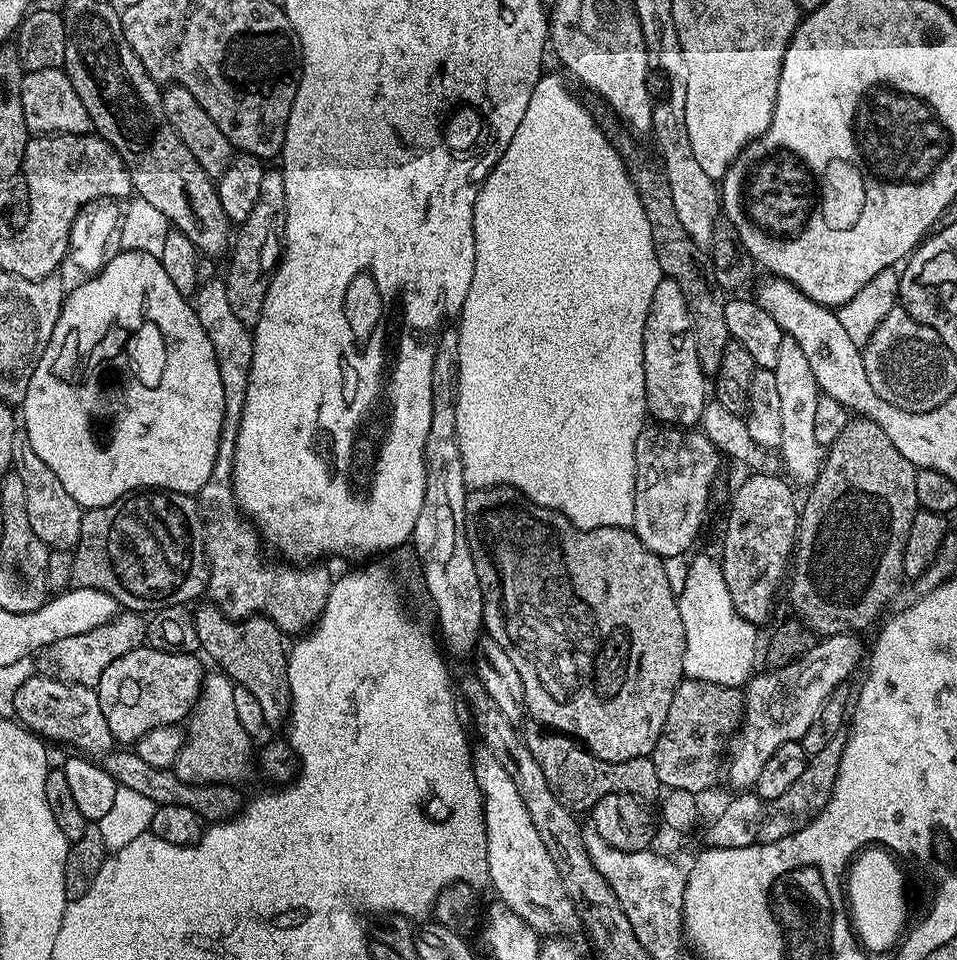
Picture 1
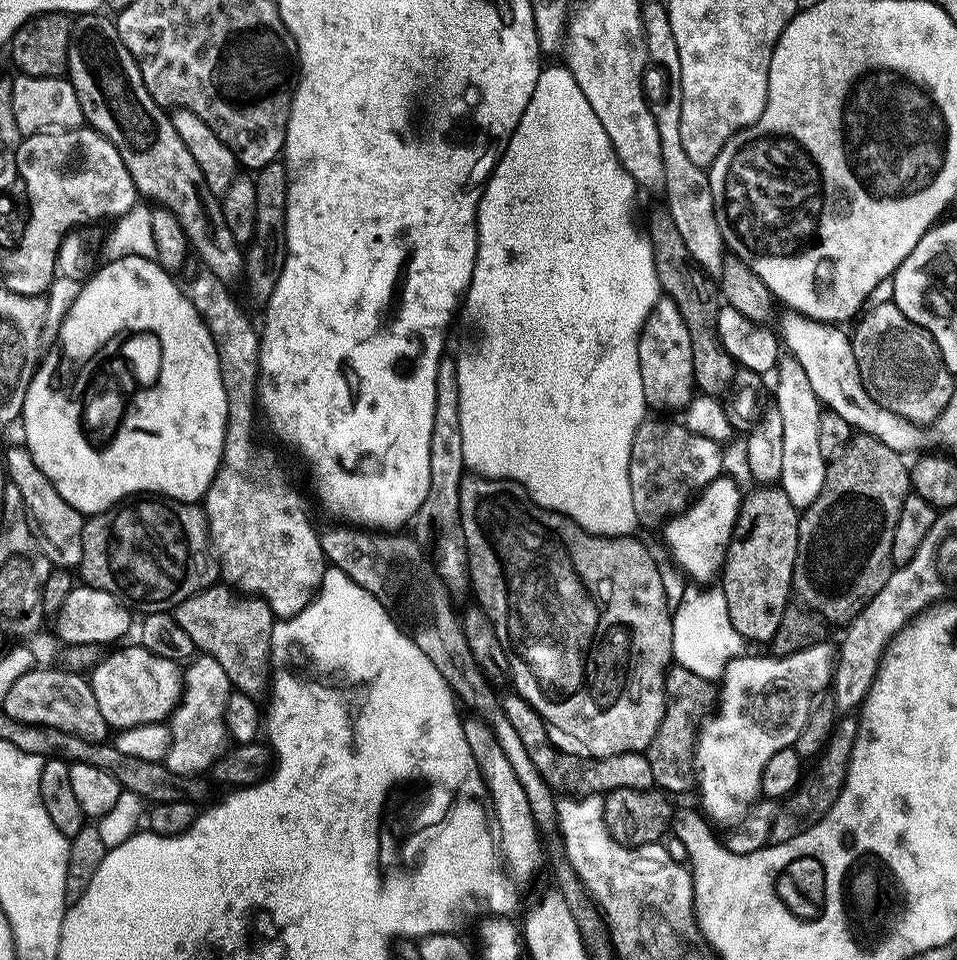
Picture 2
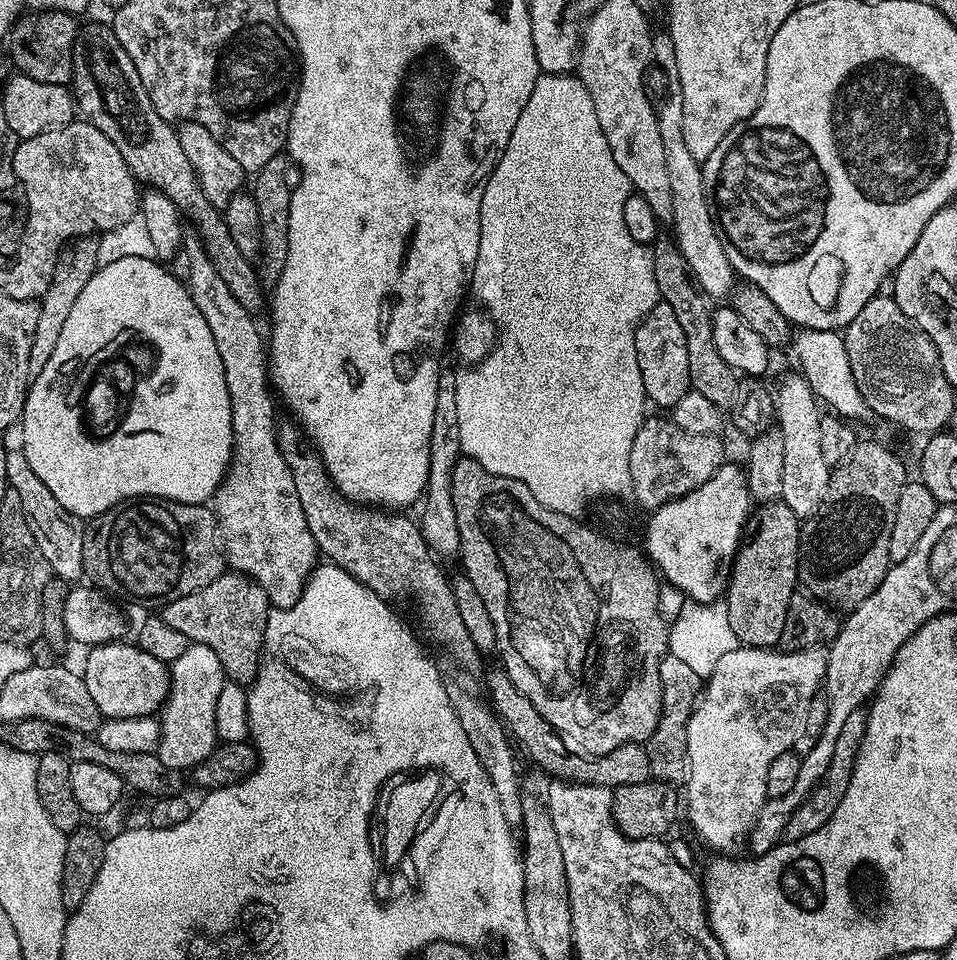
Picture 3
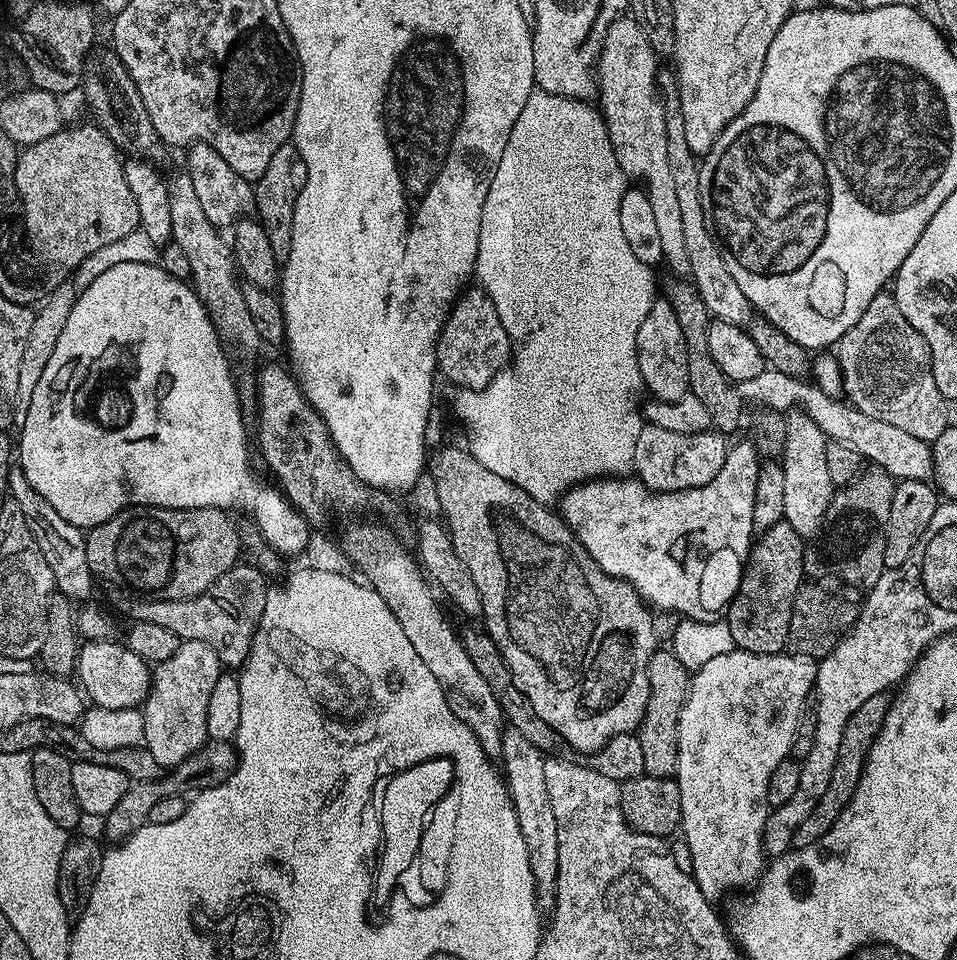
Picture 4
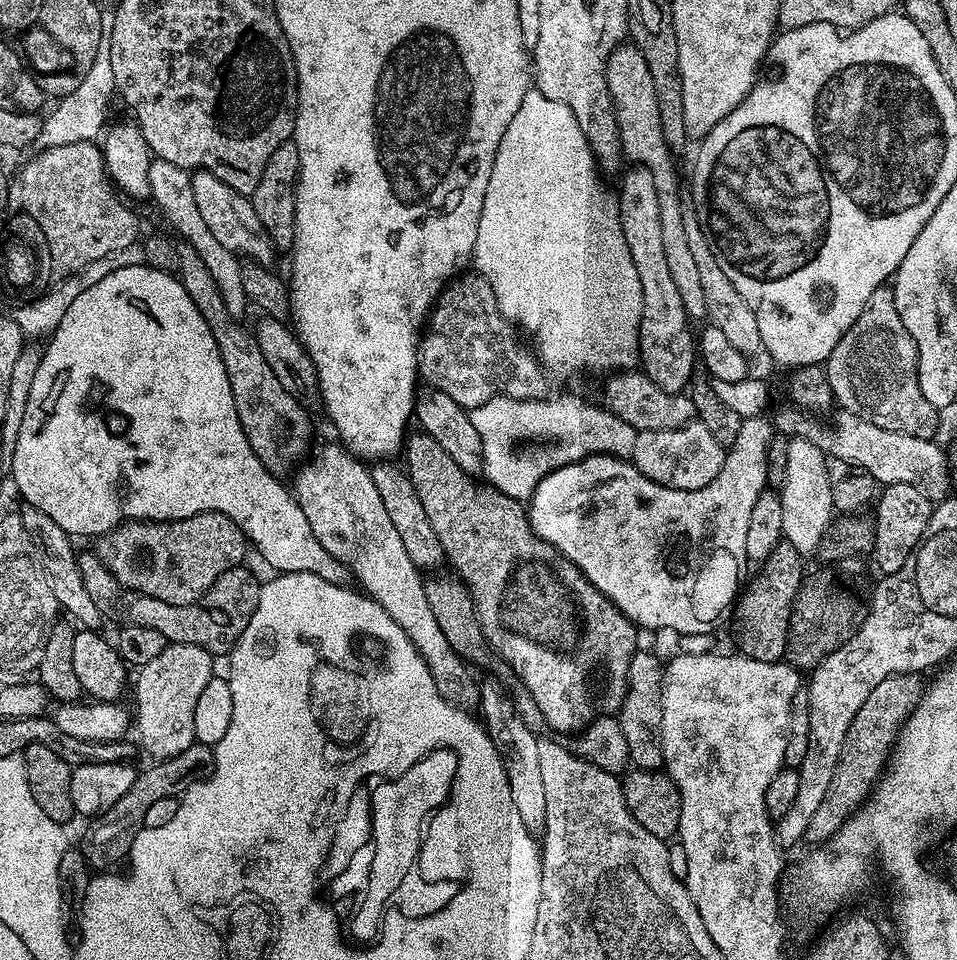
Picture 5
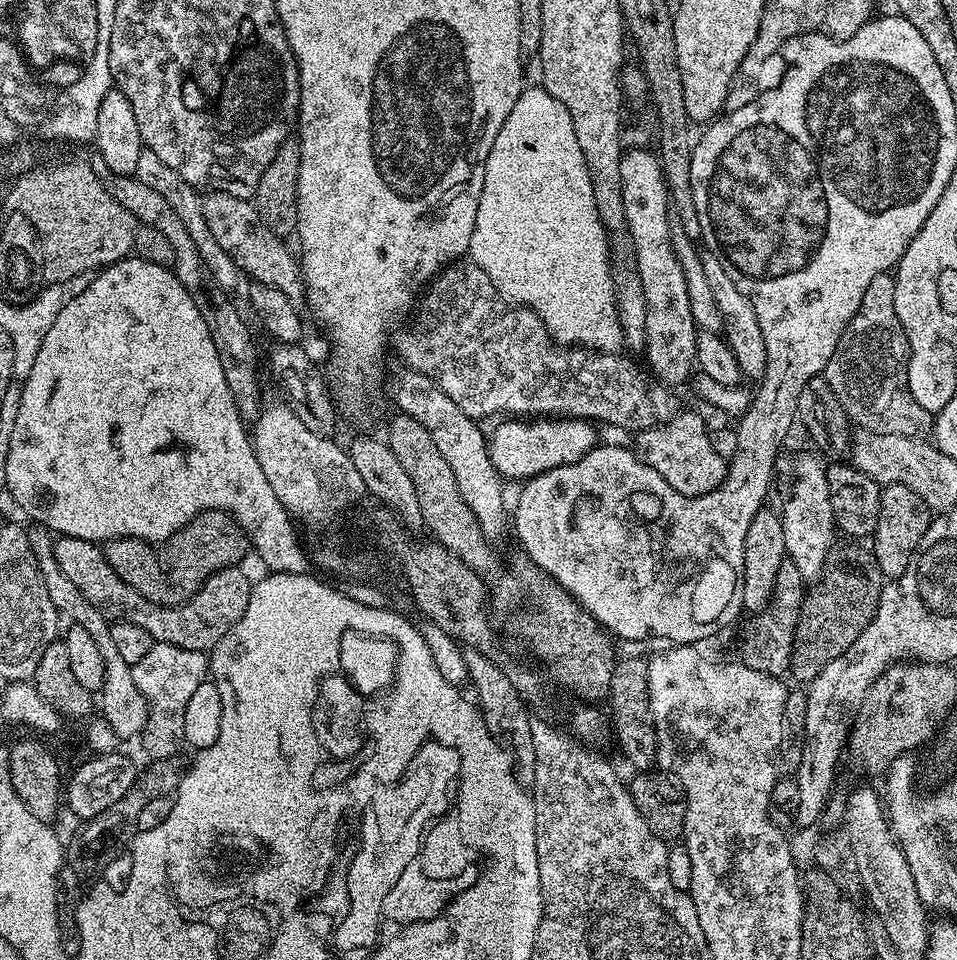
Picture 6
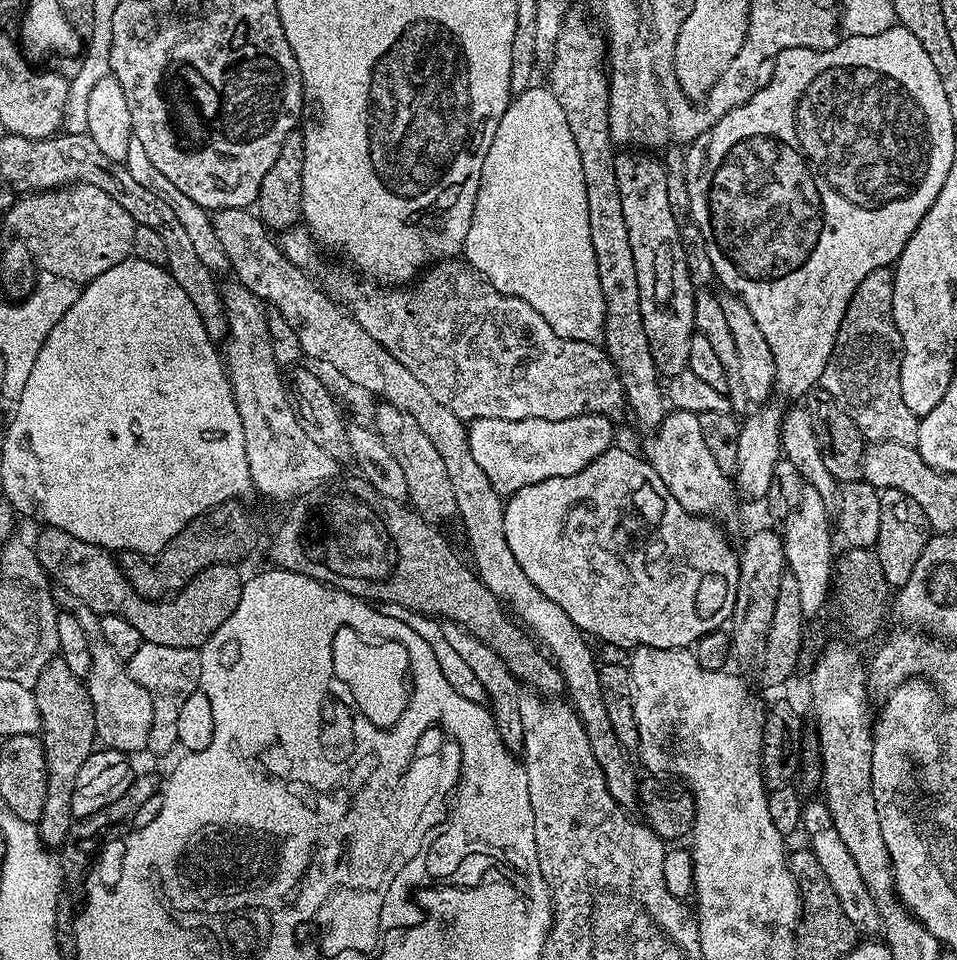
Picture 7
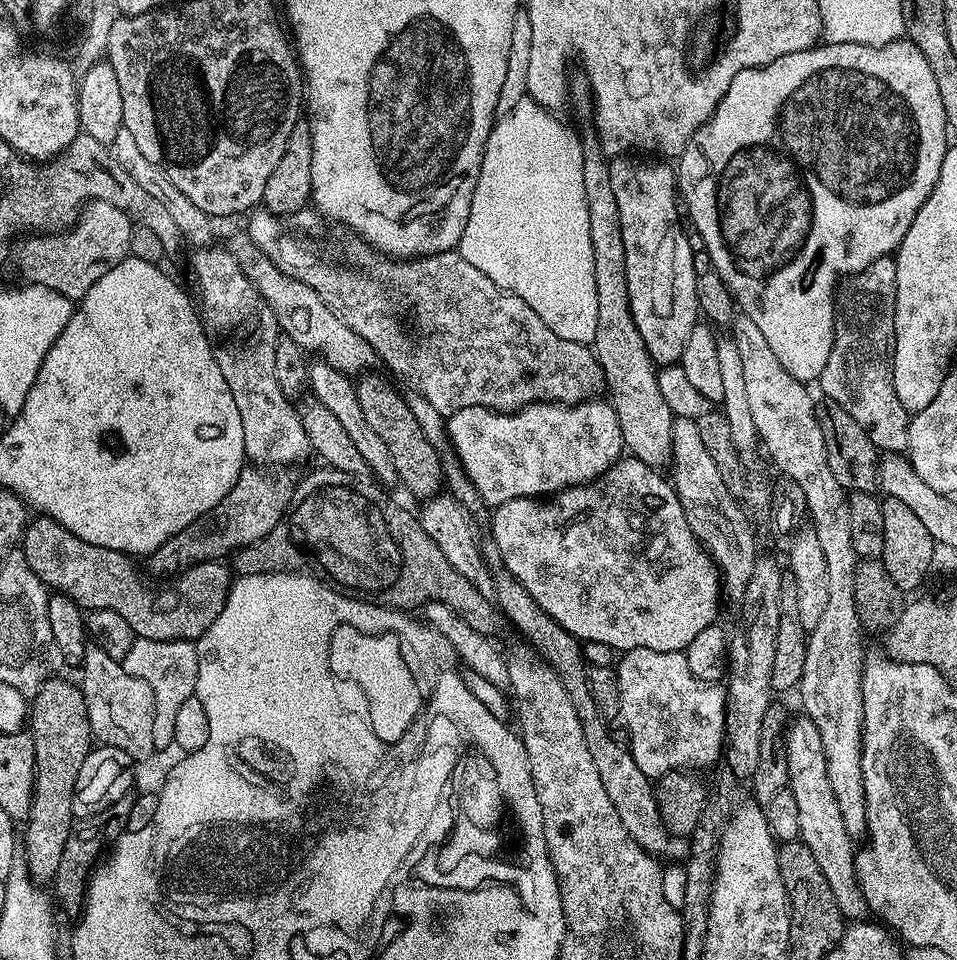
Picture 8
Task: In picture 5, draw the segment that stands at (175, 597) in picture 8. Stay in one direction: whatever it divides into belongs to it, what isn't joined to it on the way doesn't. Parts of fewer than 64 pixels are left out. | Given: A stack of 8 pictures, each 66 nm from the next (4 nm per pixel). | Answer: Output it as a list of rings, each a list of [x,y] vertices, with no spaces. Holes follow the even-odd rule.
[[[81,551],[78,563],[82,570],[82,582],[86,582],[86,594],[90,594],[90,602],[98,606],[101,617],[120,620],[121,625],[150,626],[150,630],[158,630],[173,644],[203,644],[213,654],[227,653],[235,645],[258,606],[261,581],[255,580],[244,566],[223,572],[200,600],[186,606],[174,606],[124,588],[110,574],[110,570],[106,570],[95,551]]]

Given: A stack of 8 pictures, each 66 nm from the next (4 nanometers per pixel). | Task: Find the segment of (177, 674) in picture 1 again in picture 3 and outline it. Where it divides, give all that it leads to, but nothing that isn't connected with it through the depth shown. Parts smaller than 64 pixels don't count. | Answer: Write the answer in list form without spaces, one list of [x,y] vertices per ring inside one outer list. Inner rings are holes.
[[[115,642],[89,647],[84,660],[82,675],[94,706],[98,706],[101,717],[117,720],[118,718],[142,718],[159,713],[168,698],[170,668],[167,663],[154,654],[146,654],[135,643]]]

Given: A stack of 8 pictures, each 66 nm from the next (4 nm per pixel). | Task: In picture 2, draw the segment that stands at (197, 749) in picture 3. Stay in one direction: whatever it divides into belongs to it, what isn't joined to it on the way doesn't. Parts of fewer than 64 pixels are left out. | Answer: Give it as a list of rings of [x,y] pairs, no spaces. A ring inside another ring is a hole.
[[[200,654],[183,669],[184,694],[170,717],[172,741],[163,760],[165,766],[179,776],[200,776],[224,755],[230,744],[228,725],[224,723],[224,707],[234,689],[226,670],[214,658]]]

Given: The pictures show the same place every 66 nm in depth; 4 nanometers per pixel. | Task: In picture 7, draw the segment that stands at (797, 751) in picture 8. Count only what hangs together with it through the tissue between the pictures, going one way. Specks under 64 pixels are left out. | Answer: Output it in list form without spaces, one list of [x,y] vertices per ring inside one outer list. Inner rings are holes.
[[[820,800],[818,802],[807,801],[804,805],[801,827],[805,834],[807,832],[809,849],[818,858],[819,865],[825,871],[826,878],[829,879],[830,886],[833,887],[838,902],[842,905],[842,912],[855,926],[857,935],[864,938],[877,937],[883,931],[877,903],[870,897],[870,892],[866,888],[865,882],[862,881],[862,874],[859,873],[857,862],[851,857],[850,850],[839,837],[838,830],[834,827],[833,818],[830,817],[827,803]]]

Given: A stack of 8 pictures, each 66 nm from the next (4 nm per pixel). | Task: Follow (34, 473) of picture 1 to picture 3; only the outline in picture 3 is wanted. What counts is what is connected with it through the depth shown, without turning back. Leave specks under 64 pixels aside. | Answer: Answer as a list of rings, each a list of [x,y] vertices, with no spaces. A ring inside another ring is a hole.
[[[9,451],[6,458],[6,474],[8,487],[18,490],[18,499],[22,502],[26,522],[34,534],[34,542],[38,542],[38,550],[42,550],[46,558],[51,575],[69,582],[81,579],[84,576],[82,542],[85,530],[81,517],[70,514],[70,510],[66,510],[62,502],[58,502],[58,498],[50,494],[46,482],[42,482],[42,478],[38,478],[38,474],[30,470],[30,462],[26,462],[23,451]]]

